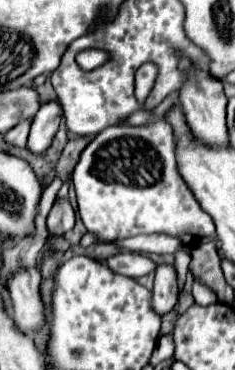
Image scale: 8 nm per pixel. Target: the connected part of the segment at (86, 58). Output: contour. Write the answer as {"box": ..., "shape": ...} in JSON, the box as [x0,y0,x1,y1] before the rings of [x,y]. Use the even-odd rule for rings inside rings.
{"box":[77,49,109,71],"shape":[[[87,49],[87,51],[81,51],[77,55],[77,63],[85,69],[85,71],[91,71],[99,65],[103,65],[105,61],[109,59],[109,55],[105,51],[97,51],[97,49]]]}

